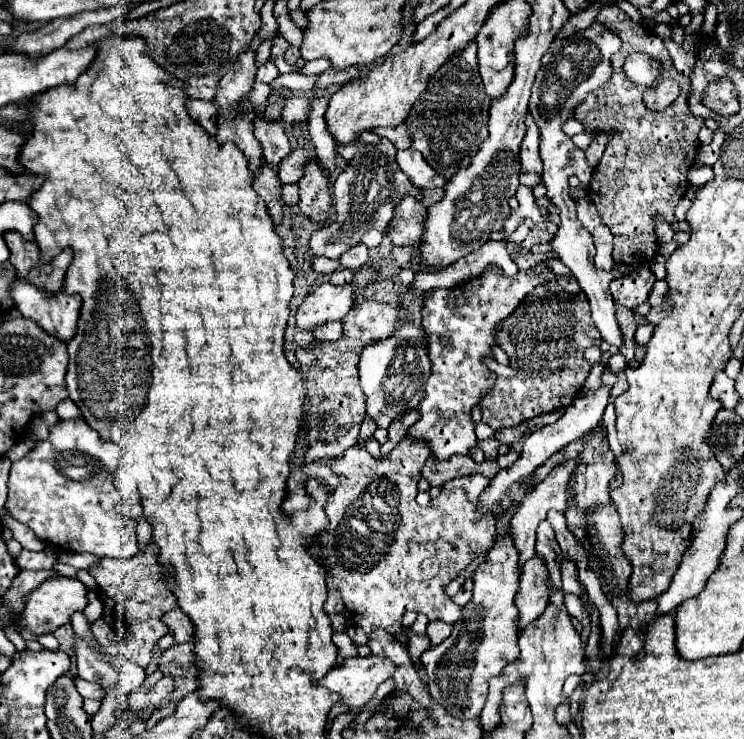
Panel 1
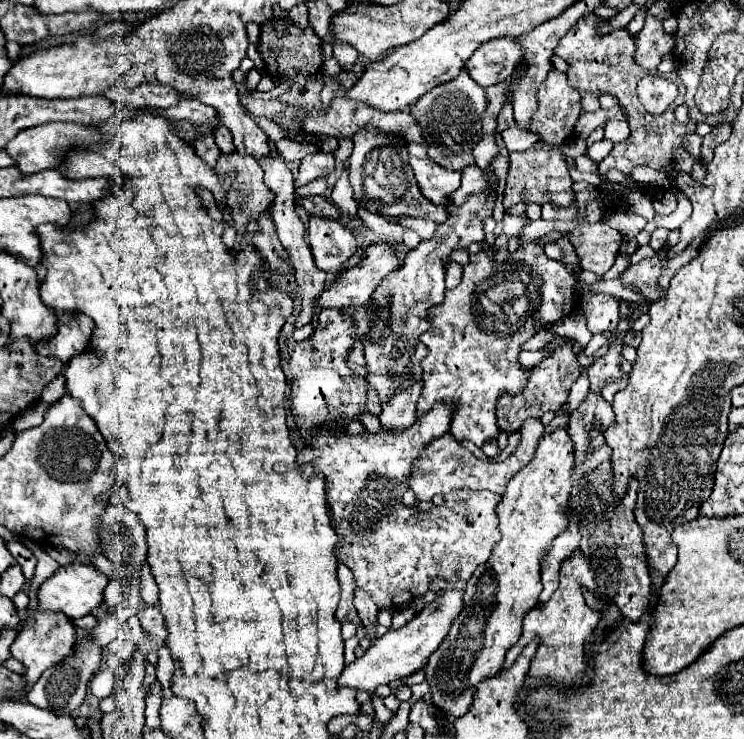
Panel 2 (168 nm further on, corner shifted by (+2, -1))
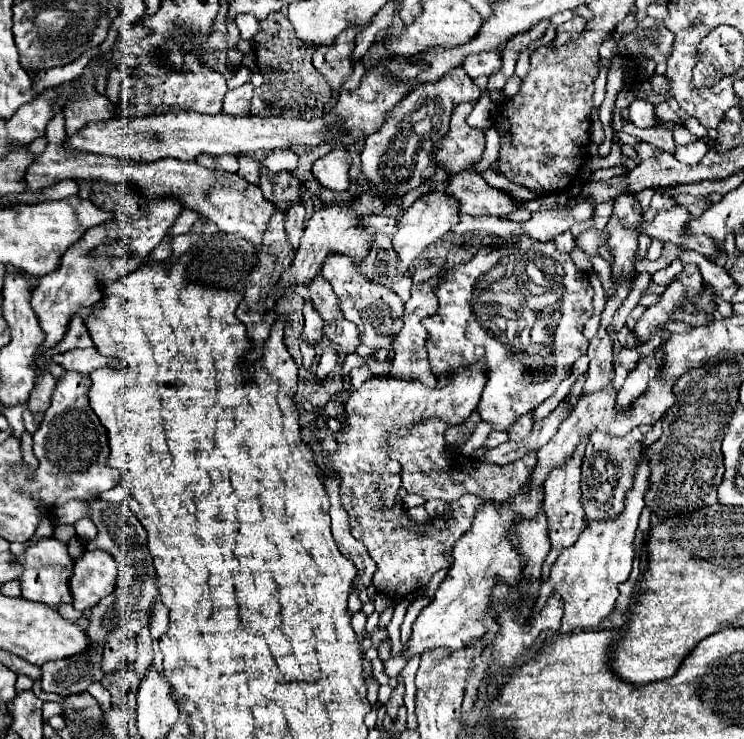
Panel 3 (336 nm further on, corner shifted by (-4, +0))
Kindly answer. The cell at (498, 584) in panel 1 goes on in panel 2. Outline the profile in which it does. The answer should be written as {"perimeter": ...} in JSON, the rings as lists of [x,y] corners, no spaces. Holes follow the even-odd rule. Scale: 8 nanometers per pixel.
{"perimeter":[[[598,423],[590,429],[590,453],[582,465],[574,463],[574,443],[568,435],[568,425],[546,433],[534,459],[520,469],[508,483],[496,515],[500,519],[502,539],[494,545],[490,559],[476,567],[464,591],[464,609],[452,623],[448,637],[426,665],[426,681],[430,685],[430,699],[450,717],[462,717],[472,703],[474,685],[496,675],[502,669],[506,651],[518,641],[522,633],[524,615],[538,603],[542,591],[540,563],[548,555],[556,535],[568,525],[568,499],[572,485],[588,471],[610,459],[610,447],[604,441]]]}

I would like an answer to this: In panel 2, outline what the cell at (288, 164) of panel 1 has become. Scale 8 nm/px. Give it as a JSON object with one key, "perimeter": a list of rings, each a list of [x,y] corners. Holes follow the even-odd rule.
{"perimeter":[[[312,153],[308,157],[302,159],[300,163],[300,173],[298,173],[298,179],[296,179],[296,187],[302,187],[302,185],[308,185],[316,179],[322,179],[322,177],[328,177],[336,167],[336,161],[334,161],[334,155],[332,153]]]}

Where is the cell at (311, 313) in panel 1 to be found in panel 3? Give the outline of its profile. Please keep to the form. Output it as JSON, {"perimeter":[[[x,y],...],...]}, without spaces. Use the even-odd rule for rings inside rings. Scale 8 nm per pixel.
{"perimeter":[[[438,184],[434,192],[428,196],[418,198],[400,218],[396,224],[396,234],[392,238],[394,250],[398,252],[398,270],[408,270],[420,256],[420,252],[438,242],[446,232],[450,232],[458,222],[458,202],[444,194],[444,184]]]}

